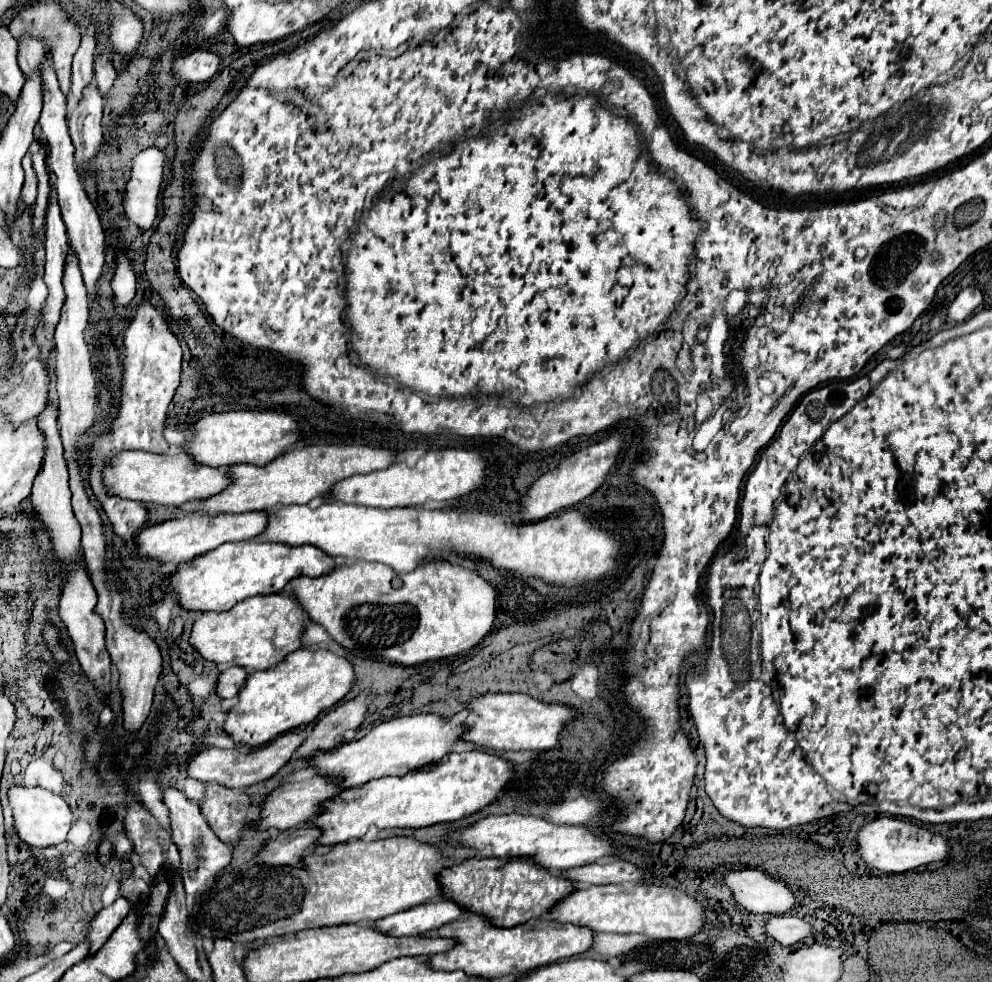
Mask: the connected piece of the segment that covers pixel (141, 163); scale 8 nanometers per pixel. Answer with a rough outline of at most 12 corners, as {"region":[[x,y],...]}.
{"region":[[140,151],[132,161],[124,209],[150,229],[164,185],[164,153]]}

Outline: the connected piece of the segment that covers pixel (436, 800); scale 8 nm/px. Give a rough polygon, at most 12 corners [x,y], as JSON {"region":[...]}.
{"region":[[448,753],[328,801],[322,845],[458,821],[494,803],[512,761]]}

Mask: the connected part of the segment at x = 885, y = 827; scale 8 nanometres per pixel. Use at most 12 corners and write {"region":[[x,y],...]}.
{"region":[[878,817],[858,851],[884,873],[946,861],[950,839],[910,819]]}

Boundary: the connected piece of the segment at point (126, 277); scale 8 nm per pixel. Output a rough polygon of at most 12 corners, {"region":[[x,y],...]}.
{"region":[[118,253],[112,291],[116,305],[128,305],[136,293],[130,261]]}

